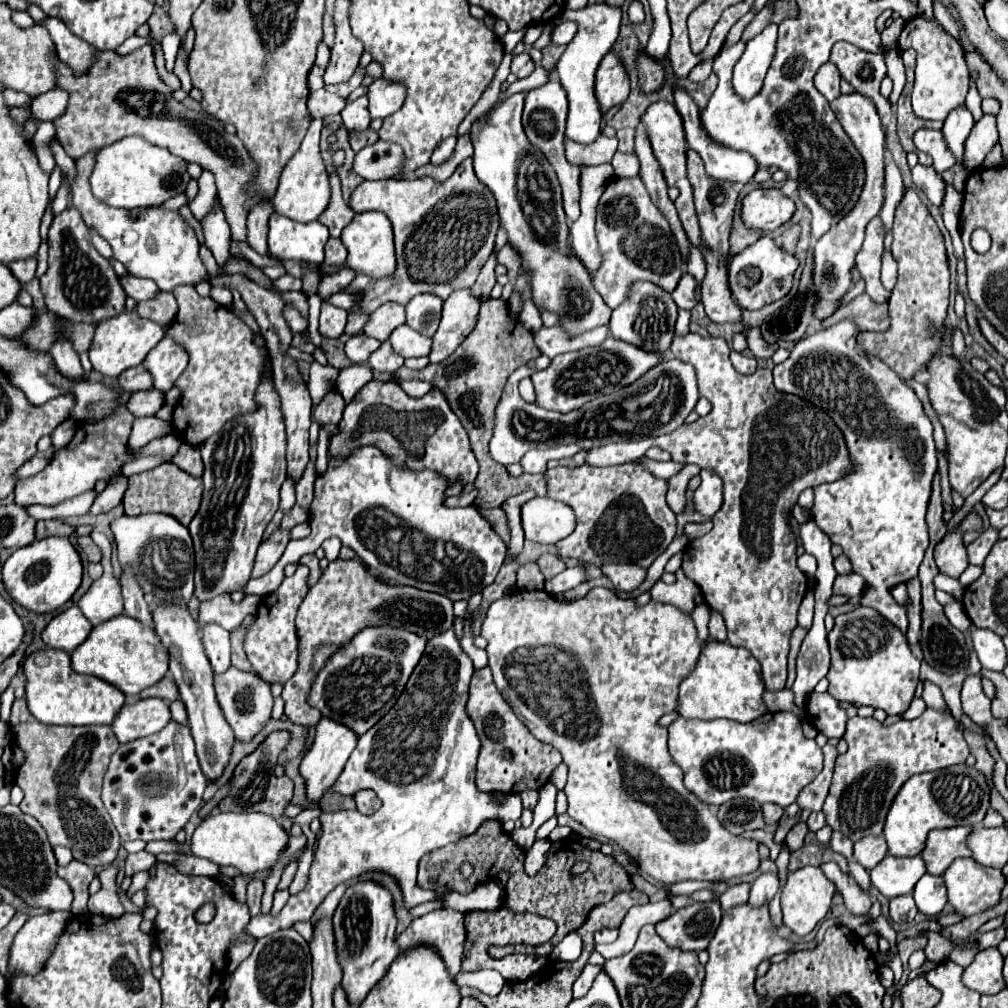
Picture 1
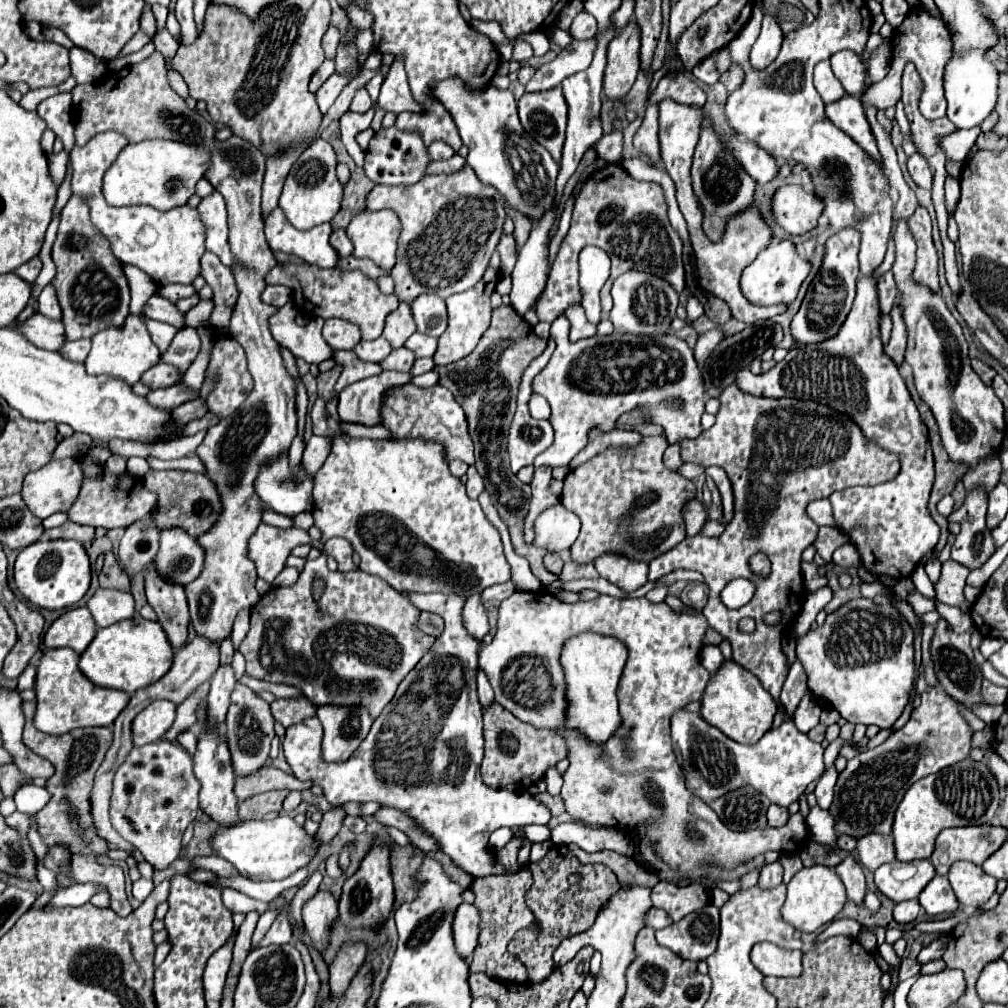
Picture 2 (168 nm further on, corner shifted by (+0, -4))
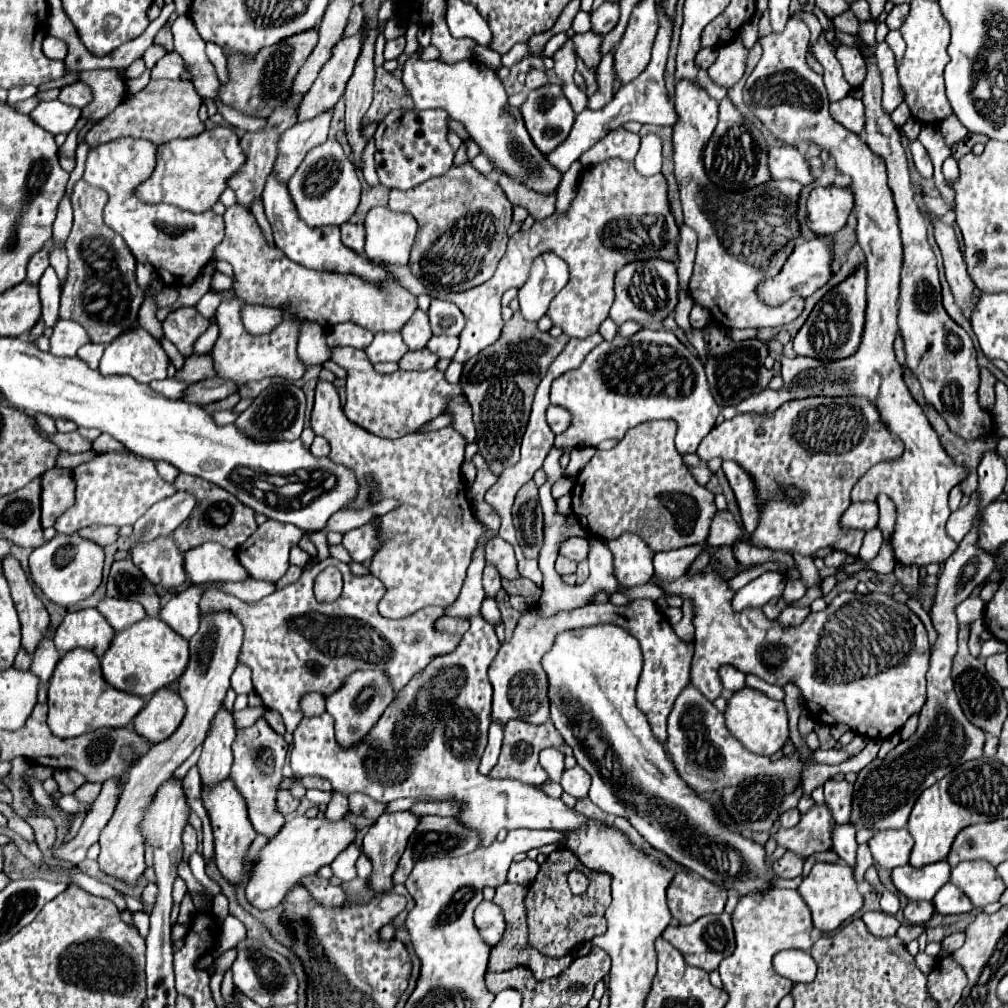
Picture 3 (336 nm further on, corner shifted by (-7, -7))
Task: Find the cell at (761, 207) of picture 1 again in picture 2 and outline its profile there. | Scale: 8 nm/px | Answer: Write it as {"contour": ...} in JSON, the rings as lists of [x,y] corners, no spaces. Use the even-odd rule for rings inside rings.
{"contour":[[[781,186],[771,198],[771,218],[787,234],[805,234],[817,226],[823,202],[801,186]]]}

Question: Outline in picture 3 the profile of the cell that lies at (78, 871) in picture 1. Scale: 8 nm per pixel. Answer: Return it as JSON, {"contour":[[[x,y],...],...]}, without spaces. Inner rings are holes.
{"contour":[[[26,817],[24,821],[34,829],[34,839],[36,839],[36,845],[40,847],[40,851],[48,853],[56,839],[54,821],[48,817]]]}

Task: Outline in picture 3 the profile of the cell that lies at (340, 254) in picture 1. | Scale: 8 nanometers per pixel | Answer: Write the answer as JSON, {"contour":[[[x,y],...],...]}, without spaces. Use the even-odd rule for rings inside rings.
{"contour":[[[344,223],[340,229],[342,229],[342,243],[362,255],[364,253],[364,235],[366,235],[364,227],[354,225],[354,223]]]}

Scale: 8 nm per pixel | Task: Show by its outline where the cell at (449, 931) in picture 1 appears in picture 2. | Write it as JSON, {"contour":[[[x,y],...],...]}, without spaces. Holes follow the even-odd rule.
{"contour":[[[461,904],[453,918],[453,940],[457,954],[461,958],[469,958],[477,946],[479,936],[479,912],[473,904]]]}

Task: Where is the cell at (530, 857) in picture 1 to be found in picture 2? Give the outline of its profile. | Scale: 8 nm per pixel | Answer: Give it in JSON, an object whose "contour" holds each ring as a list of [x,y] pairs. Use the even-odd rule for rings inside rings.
{"contour":[[[523,866],[515,874],[499,874],[499,876],[483,876],[475,878],[471,890],[475,892],[475,906],[481,914],[481,932],[479,932],[479,944],[475,948],[475,954],[469,958],[469,970],[471,972],[483,972],[493,980],[505,980],[505,982],[527,982],[527,968],[507,952],[509,940],[519,932],[521,928],[529,928],[529,924],[535,924],[533,912],[525,906],[525,892],[531,888],[533,878],[529,872],[529,866]]]}

